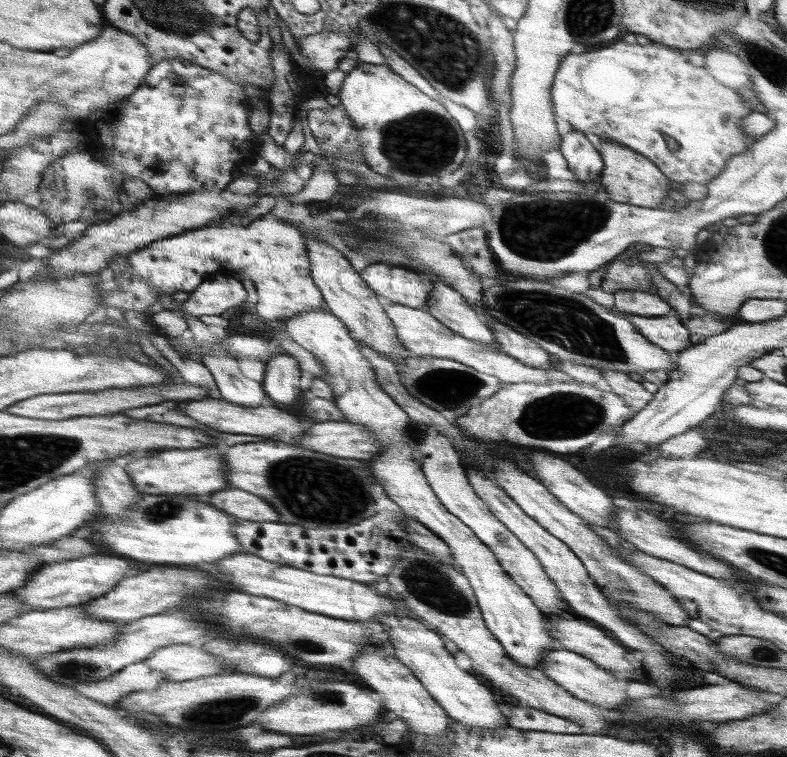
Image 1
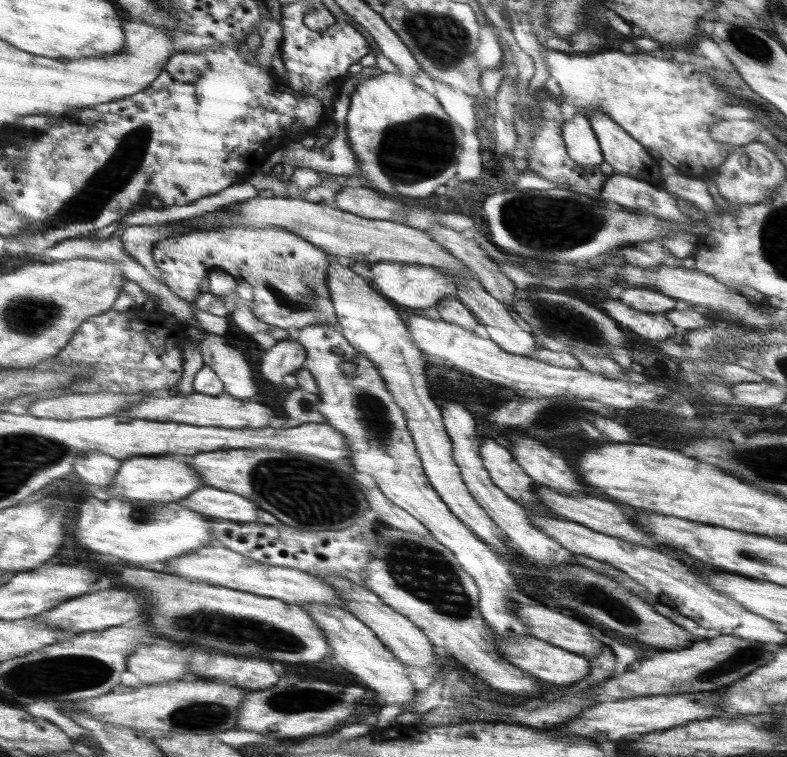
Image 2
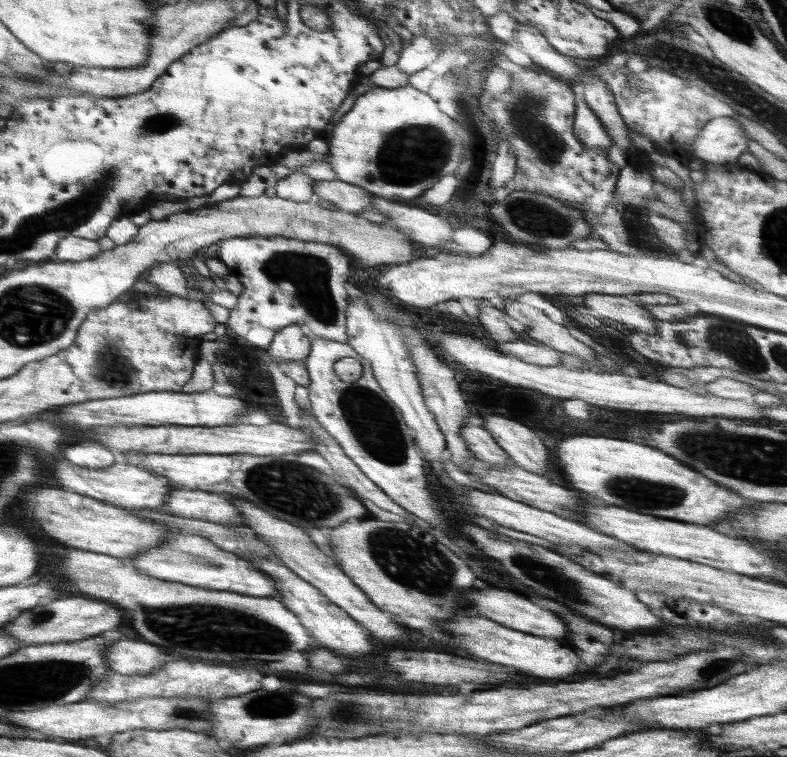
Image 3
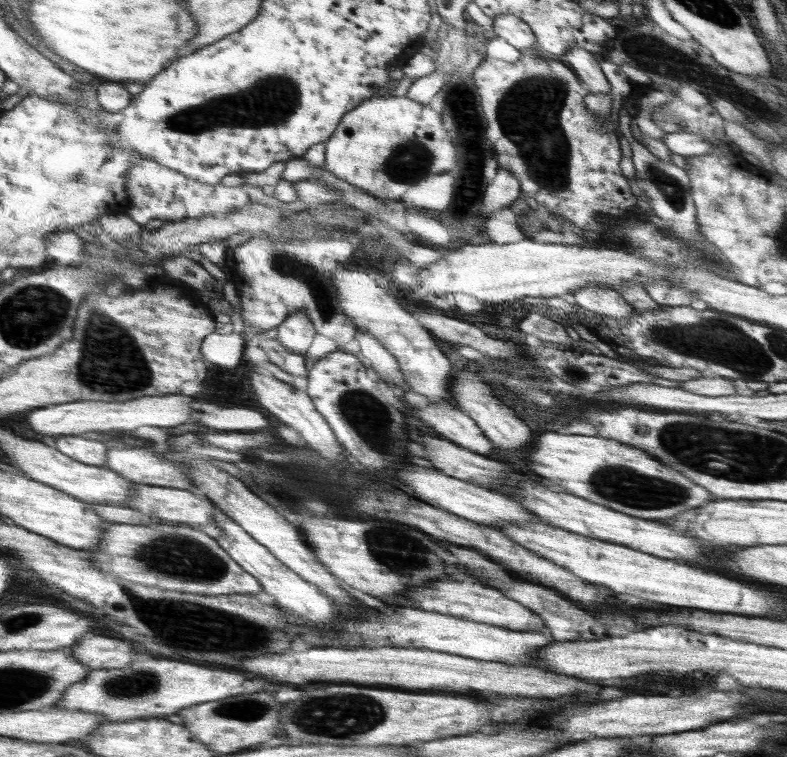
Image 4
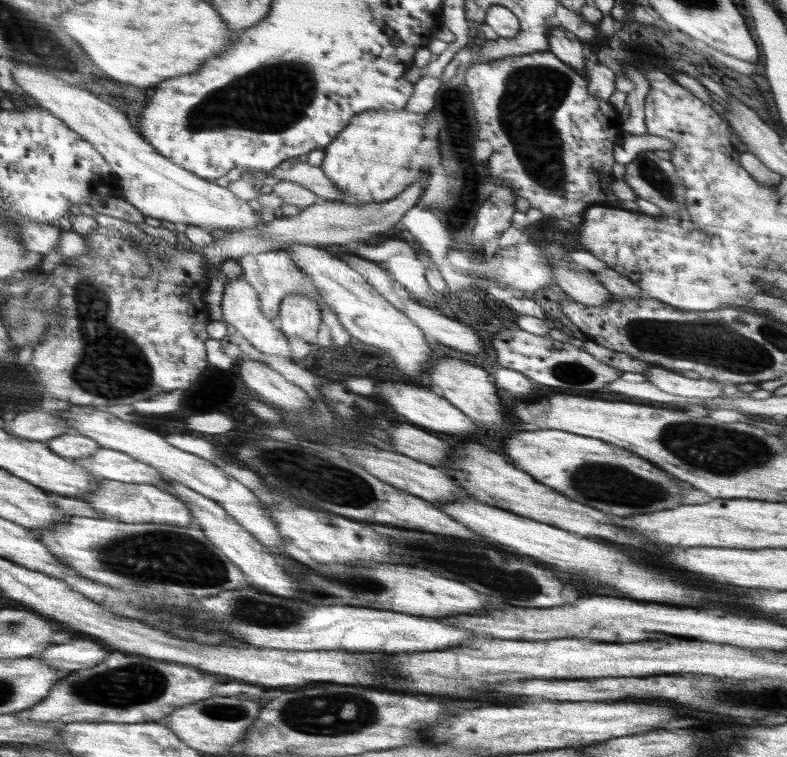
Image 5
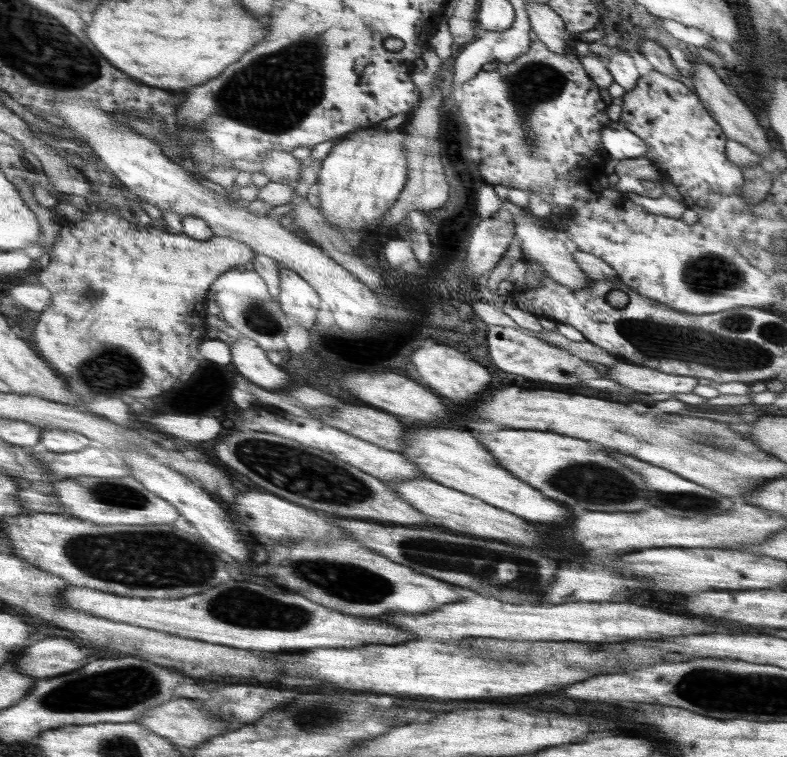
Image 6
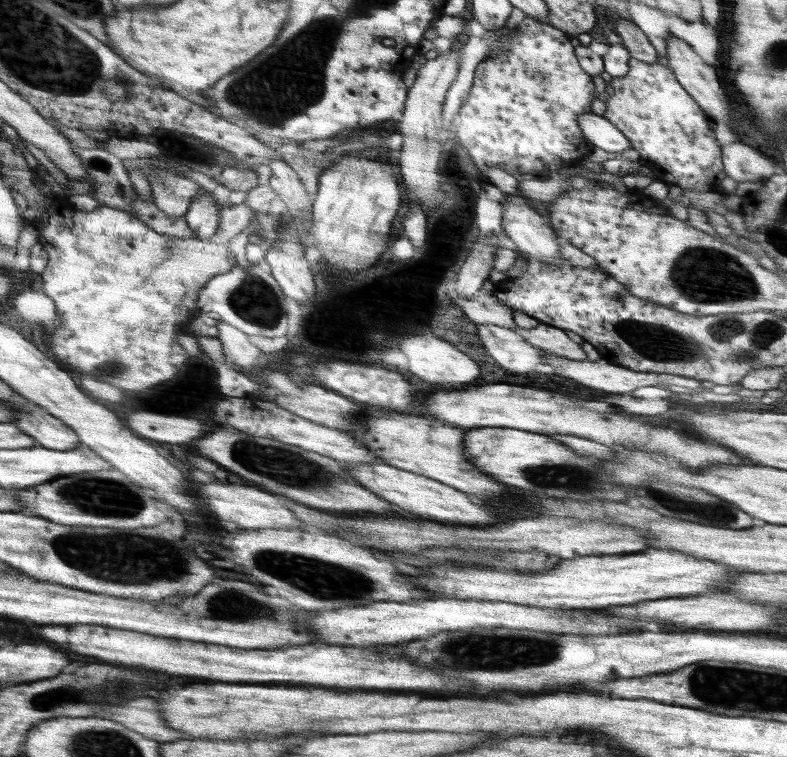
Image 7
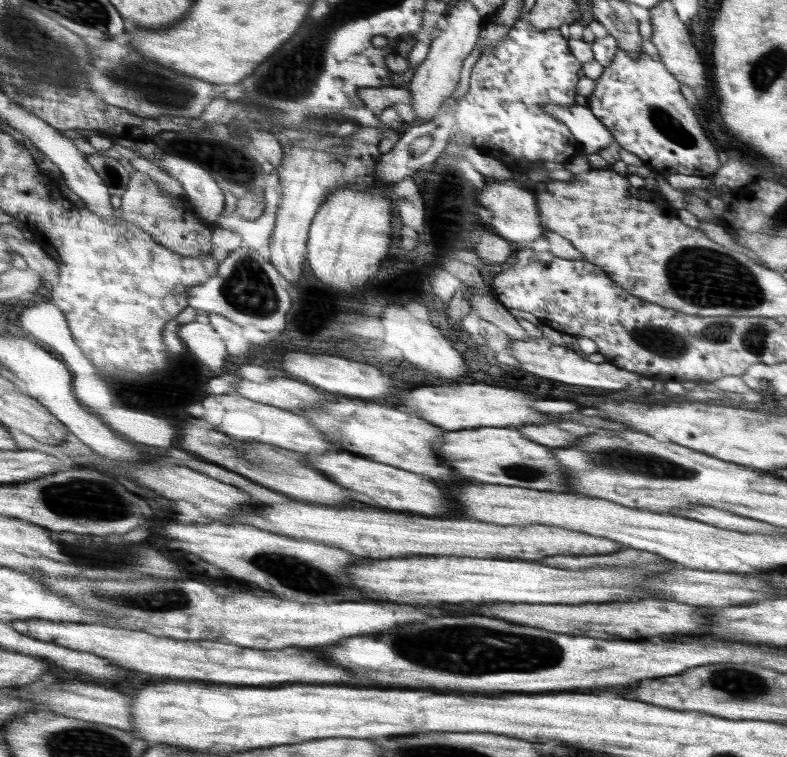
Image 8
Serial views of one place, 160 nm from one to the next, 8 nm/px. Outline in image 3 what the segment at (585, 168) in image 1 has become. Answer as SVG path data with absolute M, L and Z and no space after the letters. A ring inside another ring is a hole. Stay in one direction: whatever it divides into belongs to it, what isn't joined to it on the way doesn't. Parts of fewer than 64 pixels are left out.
M572 86L575 92L575 121L572 134L578 138L582 146L586 148L609 148L612 147L612 140L606 134L605 126L596 116L596 113L583 101L581 87Z

